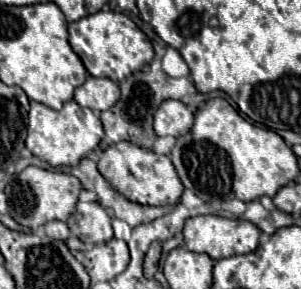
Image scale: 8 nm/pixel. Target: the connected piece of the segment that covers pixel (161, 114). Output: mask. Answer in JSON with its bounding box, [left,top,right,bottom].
[153,100,193,136]

